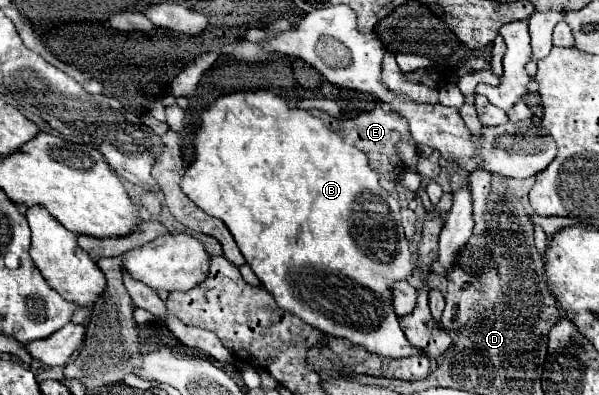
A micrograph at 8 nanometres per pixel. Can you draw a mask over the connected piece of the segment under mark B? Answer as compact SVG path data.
M268 90L226 94L226 96L218 98L216 102L212 102L202 112L200 122L202 124L200 124L200 130L198 130L196 140L194 140L196 148L200 148L200 152L196 152L196 160L186 170L180 186L182 186L184 194L188 194L188 198L192 202L196 202L196 206L200 206L210 216L220 218L228 226L228 230L232 232L240 252L246 258L246 262L250 264L250 268L258 276L260 284L274 296L278 308L284 312L296 314L302 322L320 330L326 336L346 338L354 344L364 346L368 352L374 352L380 356L404 358L404 356L416 354L418 350L408 344L404 332L400 330L400 322L398 322L398 316L396 316L394 306L392 306L392 284L398 280L406 280L414 272L414 268L416 268L414 266L414 252L410 250L410 242L406 240L404 230L400 226L400 204L390 192L386 192L380 186L378 174L374 174L374 170L370 170L364 152L346 144L336 132L328 130L322 120L310 116L306 110L290 108L280 96L276 96Z

